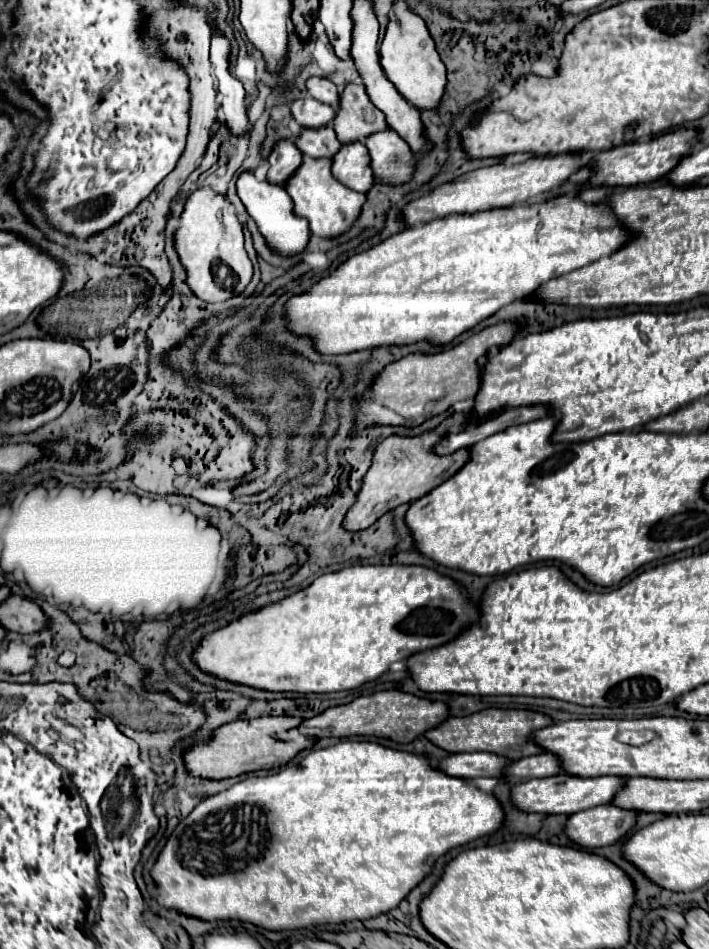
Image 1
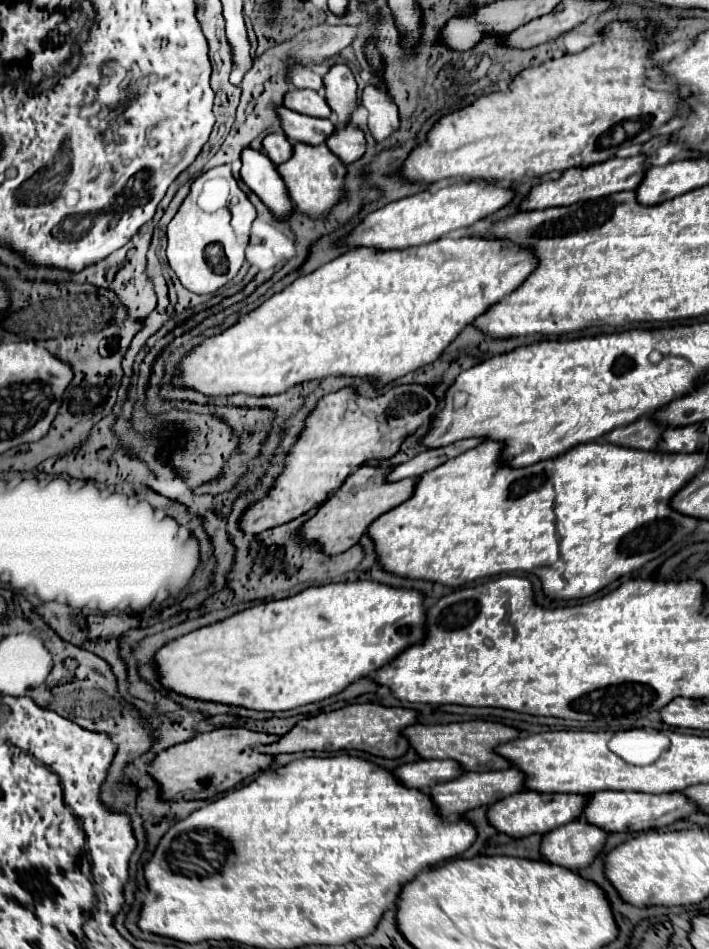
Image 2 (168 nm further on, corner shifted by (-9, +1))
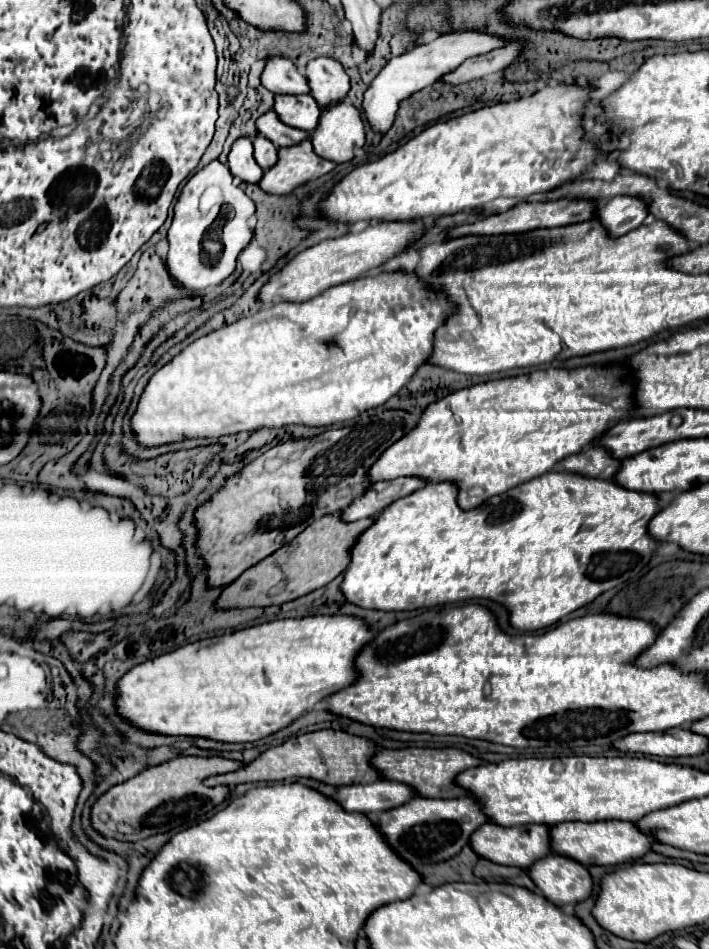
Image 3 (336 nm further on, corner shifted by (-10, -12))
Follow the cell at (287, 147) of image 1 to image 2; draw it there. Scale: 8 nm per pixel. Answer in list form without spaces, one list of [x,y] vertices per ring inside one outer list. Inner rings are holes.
[[[273,133],[273,135],[267,135],[267,137],[265,137],[263,149],[265,149],[267,157],[269,157],[275,165],[279,165],[279,163],[285,163],[287,159],[291,159],[293,145],[289,143],[289,139],[287,139],[285,135]]]

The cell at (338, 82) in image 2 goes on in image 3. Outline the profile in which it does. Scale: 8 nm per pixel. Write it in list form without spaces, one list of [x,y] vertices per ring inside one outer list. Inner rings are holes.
[[[316,58],[306,64],[306,80],[312,98],[320,106],[344,100],[350,90],[350,78],[334,58]]]

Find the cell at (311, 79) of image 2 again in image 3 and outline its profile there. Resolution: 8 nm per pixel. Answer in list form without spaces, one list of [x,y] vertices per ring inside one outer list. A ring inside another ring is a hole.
[[[272,56],[266,60],[260,74],[260,82],[274,94],[308,94],[308,82],[298,72],[292,60],[284,56]]]

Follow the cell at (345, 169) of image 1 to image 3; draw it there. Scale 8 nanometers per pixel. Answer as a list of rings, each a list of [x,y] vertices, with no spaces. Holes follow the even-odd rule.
[[[348,100],[322,108],[318,126],[310,134],[314,152],[336,164],[352,160],[354,148],[364,146],[364,140],[366,132],[362,116]]]

